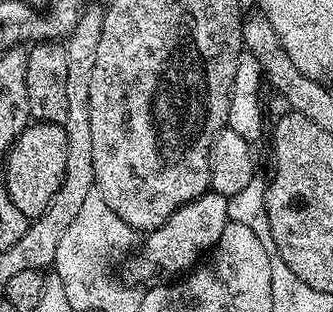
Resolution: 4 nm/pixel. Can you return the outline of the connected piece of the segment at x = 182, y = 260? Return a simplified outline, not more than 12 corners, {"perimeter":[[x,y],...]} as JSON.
{"perimeter":[[206,192],[143,238],[149,282],[187,274],[228,226],[228,198]]}

